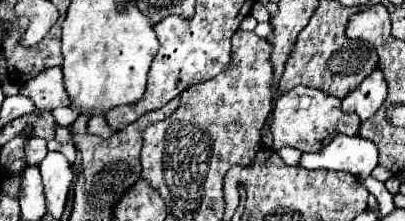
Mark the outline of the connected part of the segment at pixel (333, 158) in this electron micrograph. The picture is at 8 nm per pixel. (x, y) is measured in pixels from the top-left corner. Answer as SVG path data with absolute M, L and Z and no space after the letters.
M334 137L320 153L304 153L300 167L346 171L356 177L368 177L378 165L378 147L364 137Z

